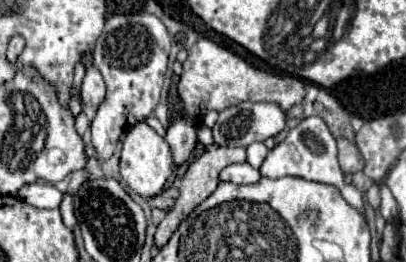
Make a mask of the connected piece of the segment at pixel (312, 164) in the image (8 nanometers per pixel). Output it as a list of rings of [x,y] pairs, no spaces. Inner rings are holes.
[[[306,117],[306,119],[302,119],[288,133],[288,137],[282,141],[282,145],[278,145],[278,151],[270,151],[268,153],[268,159],[262,163],[260,173],[264,177],[270,177],[270,179],[292,175],[292,177],[308,179],[308,181],[334,185],[334,187],[338,187],[344,199],[352,207],[356,207],[358,211],[364,211],[364,203],[362,203],[360,191],[352,184],[344,183],[344,175],[338,169],[338,159],[336,159],[336,139],[332,137],[332,133],[328,131],[326,123],[320,117]]]

